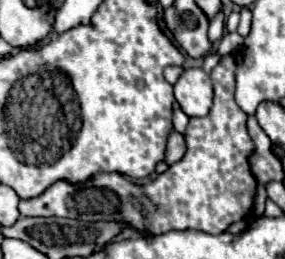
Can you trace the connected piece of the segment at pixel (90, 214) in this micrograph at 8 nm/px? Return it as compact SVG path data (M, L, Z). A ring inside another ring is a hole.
M230 54L222 56L210 72L214 84L214 106L204 118L190 118L186 128L186 154L150 184L132 184L122 174L96 174L84 184L56 182L44 194L20 200L18 210L24 217L76 218L86 222L124 222L130 230L164 234L170 230L202 230L220 234L230 224L246 218L254 210L256 178L250 172L254 142L246 130L246 114L234 102L236 62Z

